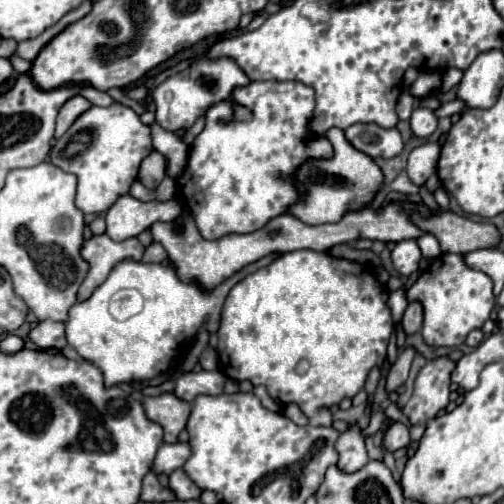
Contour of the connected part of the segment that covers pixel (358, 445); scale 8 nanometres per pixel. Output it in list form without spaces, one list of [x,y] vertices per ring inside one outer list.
[[[347,430],[339,436],[337,452],[339,452],[337,468],[341,468],[343,472],[357,472],[369,462],[363,436],[357,430]]]

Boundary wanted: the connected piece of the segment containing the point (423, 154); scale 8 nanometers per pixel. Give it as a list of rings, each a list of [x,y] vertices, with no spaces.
[[[427,142],[423,146],[417,146],[409,154],[409,164],[407,164],[407,174],[413,184],[421,186],[427,182],[431,174],[437,172],[437,160],[439,160],[441,146],[435,142]]]

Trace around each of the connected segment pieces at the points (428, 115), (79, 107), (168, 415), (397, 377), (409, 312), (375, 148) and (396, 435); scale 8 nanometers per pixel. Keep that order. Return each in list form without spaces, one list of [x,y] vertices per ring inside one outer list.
[[[415,108],[411,114],[411,130],[419,138],[427,138],[437,128],[437,116],[429,108]]]
[[[73,96],[69,98],[61,110],[59,110],[59,118],[57,118],[57,130],[55,130],[55,138],[61,138],[61,134],[65,134],[65,130],[75,122],[75,118],[79,114],[83,114],[85,110],[91,108],[91,102],[83,96]]]
[[[173,392],[161,394],[161,396],[151,396],[145,398],[143,402],[145,414],[149,420],[157,422],[165,430],[165,442],[175,444],[179,438],[179,432],[185,428],[189,414],[191,414],[191,404],[177,398]]]
[[[407,348],[407,350],[403,350],[403,352],[399,354],[397,362],[391,366],[391,370],[389,370],[389,374],[387,374],[387,384],[385,384],[385,392],[387,392],[387,394],[395,392],[401,384],[405,384],[413,356],[415,356],[415,350],[413,350],[413,348]]]
[[[411,302],[403,314],[403,330],[407,336],[415,334],[421,330],[421,324],[423,324],[423,310],[421,310],[421,304],[419,302]]]
[[[353,124],[345,128],[345,138],[359,152],[377,158],[393,158],[403,150],[403,140],[397,128],[381,128],[377,124]]]
[[[393,422],[389,426],[389,430],[385,432],[383,446],[389,452],[393,452],[393,450],[399,450],[399,448],[405,448],[407,444],[409,444],[409,428],[403,422]]]

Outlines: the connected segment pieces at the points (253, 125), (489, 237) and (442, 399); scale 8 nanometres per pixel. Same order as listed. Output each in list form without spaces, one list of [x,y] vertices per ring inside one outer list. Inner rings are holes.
[[[265,80],[265,82],[249,82],[247,86],[233,88],[231,98],[211,104],[205,114],[205,128],[201,134],[195,136],[187,166],[183,174],[177,178],[177,192],[175,200],[181,202],[181,206],[191,212],[199,232],[207,240],[219,240],[227,234],[239,232],[255,232],[263,228],[269,220],[287,214],[289,208],[303,200],[303,192],[299,190],[295,182],[295,172],[299,166],[303,166],[309,158],[315,160],[329,160],[333,158],[333,148],[329,140],[323,134],[317,134],[311,130],[315,110],[315,92],[301,84],[301,82],[277,82],[277,80]],[[235,106],[243,106],[251,112],[249,120],[237,120],[235,118]]]
[[[441,212],[441,216],[419,218],[413,214],[413,222],[425,232],[437,236],[443,252],[469,254],[481,248],[495,248],[501,242],[497,226],[487,222],[473,222],[453,212]]]
[[[449,358],[431,360],[421,368],[415,380],[415,390],[403,408],[403,414],[413,426],[425,424],[425,420],[437,416],[439,410],[449,404],[451,368],[453,362]]]

